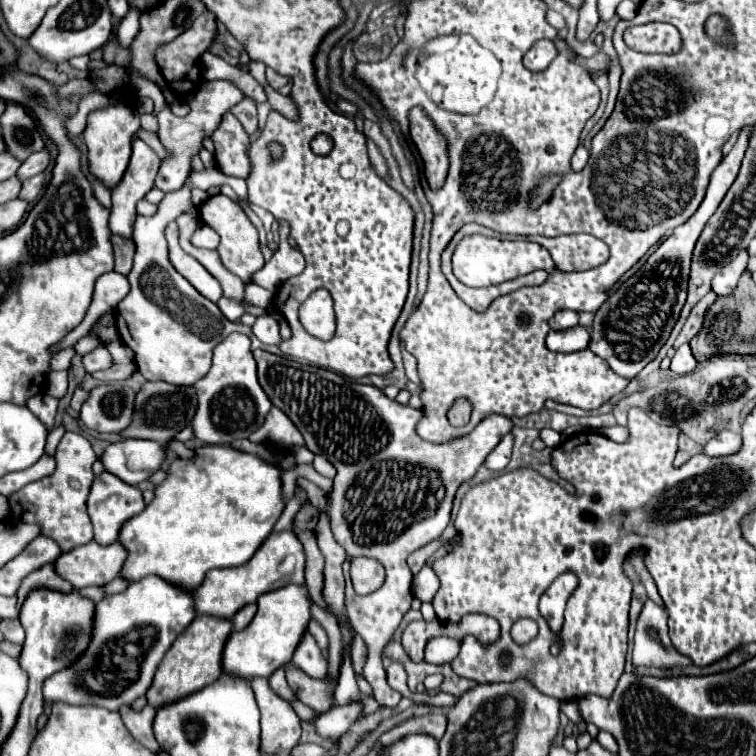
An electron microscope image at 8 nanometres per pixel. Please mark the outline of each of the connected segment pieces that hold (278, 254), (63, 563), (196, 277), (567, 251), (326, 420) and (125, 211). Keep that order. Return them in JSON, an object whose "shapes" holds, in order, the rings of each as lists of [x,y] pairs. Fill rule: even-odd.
{"shapes":[[[[278,221],[278,223],[280,235],[278,250],[274,252],[274,256],[266,262],[266,266],[262,270],[258,270],[256,274],[250,276],[252,284],[258,284],[270,292],[276,292],[282,282],[286,282],[288,278],[292,278],[304,270],[304,256],[300,254],[300,250],[292,248],[288,243],[289,224],[284,221]]],[[[90,542],[62,554],[56,560],[56,570],[74,586],[74,590],[80,590],[86,586],[104,586],[114,580],[120,574],[124,560],[126,550],[120,542],[108,546]]],[[[170,222],[166,228],[166,240],[170,246],[170,262],[174,264],[174,268],[202,294],[214,303],[223,296],[220,282],[192,256],[188,256],[180,244],[178,244],[178,226],[176,222]]],[[[570,234],[556,238],[530,236],[530,240],[544,246],[550,252],[554,266],[560,272],[590,270],[608,260],[608,246],[602,240],[588,234]]],[[[254,350],[254,358],[258,364],[258,380],[264,392],[268,394],[270,402],[280,408],[300,430],[304,436],[304,444],[310,452],[322,454],[328,462],[334,464],[338,470],[334,478],[334,490],[332,490],[332,502],[330,502],[330,524],[336,542],[346,550],[348,560],[344,562],[344,576],[346,576],[346,616],[354,628],[356,634],[360,634],[370,650],[368,662],[364,666],[364,678],[374,690],[374,698],[380,706],[394,708],[400,702],[400,692],[392,690],[388,686],[386,670],[382,666],[380,654],[386,642],[390,640],[392,632],[402,622],[404,614],[410,610],[412,604],[412,572],[406,564],[406,558],[426,546],[428,542],[436,540],[444,528],[450,522],[450,510],[452,500],[462,482],[472,478],[476,470],[484,464],[486,456],[494,450],[494,446],[502,440],[504,434],[512,430],[512,422],[506,416],[500,414],[488,414],[480,420],[480,424],[472,430],[472,434],[444,442],[444,444],[432,444],[422,440],[416,434],[416,424],[424,416],[422,408],[402,406],[396,400],[390,400],[380,388],[372,384],[358,384],[352,382],[336,372],[330,372],[326,368],[310,366],[294,362],[292,358],[282,358],[268,354],[264,350]],[[366,556],[376,558],[386,568],[386,582],[382,588],[368,596],[358,596],[350,582],[350,558]]],[[[140,138],[132,144],[132,158],[128,170],[120,184],[112,190],[112,210],[110,210],[110,230],[112,234],[132,238],[136,202],[152,190],[154,178],[158,174],[162,160],[156,152]]]]}

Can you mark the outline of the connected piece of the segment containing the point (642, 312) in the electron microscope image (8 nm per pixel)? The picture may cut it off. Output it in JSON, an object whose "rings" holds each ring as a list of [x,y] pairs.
{"rings":[[[748,126],[740,132],[740,138],[734,144],[734,148],[730,150],[730,154],[726,154],[722,158],[722,164],[718,164],[718,168],[712,172],[710,186],[706,190],[706,198],[702,200],[696,214],[692,214],[688,218],[688,222],[678,226],[672,232],[672,236],[666,238],[654,250],[654,254],[648,258],[648,262],[634,276],[630,276],[618,290],[614,290],[608,296],[608,300],[604,302],[604,306],[600,306],[600,310],[596,310],[592,330],[590,330],[588,348],[596,356],[606,360],[608,366],[616,374],[628,378],[628,380],[634,378],[648,362],[652,362],[656,358],[658,350],[668,340],[668,336],[680,316],[680,310],[686,302],[692,250],[694,250],[696,240],[700,238],[700,232],[704,230],[708,218],[716,212],[724,194],[728,192],[728,188],[732,186],[732,182],[738,176],[740,162],[744,158],[746,148],[748,148],[748,130],[752,130],[752,128]]]}

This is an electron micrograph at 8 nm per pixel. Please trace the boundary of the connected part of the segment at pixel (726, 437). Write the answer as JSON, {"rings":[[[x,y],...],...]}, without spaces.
{"rings":[[[720,430],[706,446],[704,452],[708,456],[728,456],[728,454],[736,454],[742,446],[742,438],[738,432],[732,430]]]}

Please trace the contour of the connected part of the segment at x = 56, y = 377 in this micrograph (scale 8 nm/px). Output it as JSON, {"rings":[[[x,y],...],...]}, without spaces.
{"rings":[[[52,371],[46,377],[45,392],[52,397],[64,397],[68,389],[68,371]]]}

